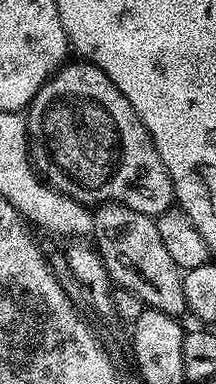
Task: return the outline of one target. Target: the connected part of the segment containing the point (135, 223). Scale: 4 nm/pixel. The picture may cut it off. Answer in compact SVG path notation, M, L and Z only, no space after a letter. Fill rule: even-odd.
M100 203L94 208L93 214L93 246L99 252L107 270L107 278L112 284L121 289L129 289L129 293L141 297L144 308L182 320L188 314L183 272L165 250L165 245L157 233L155 219L120 203Z

